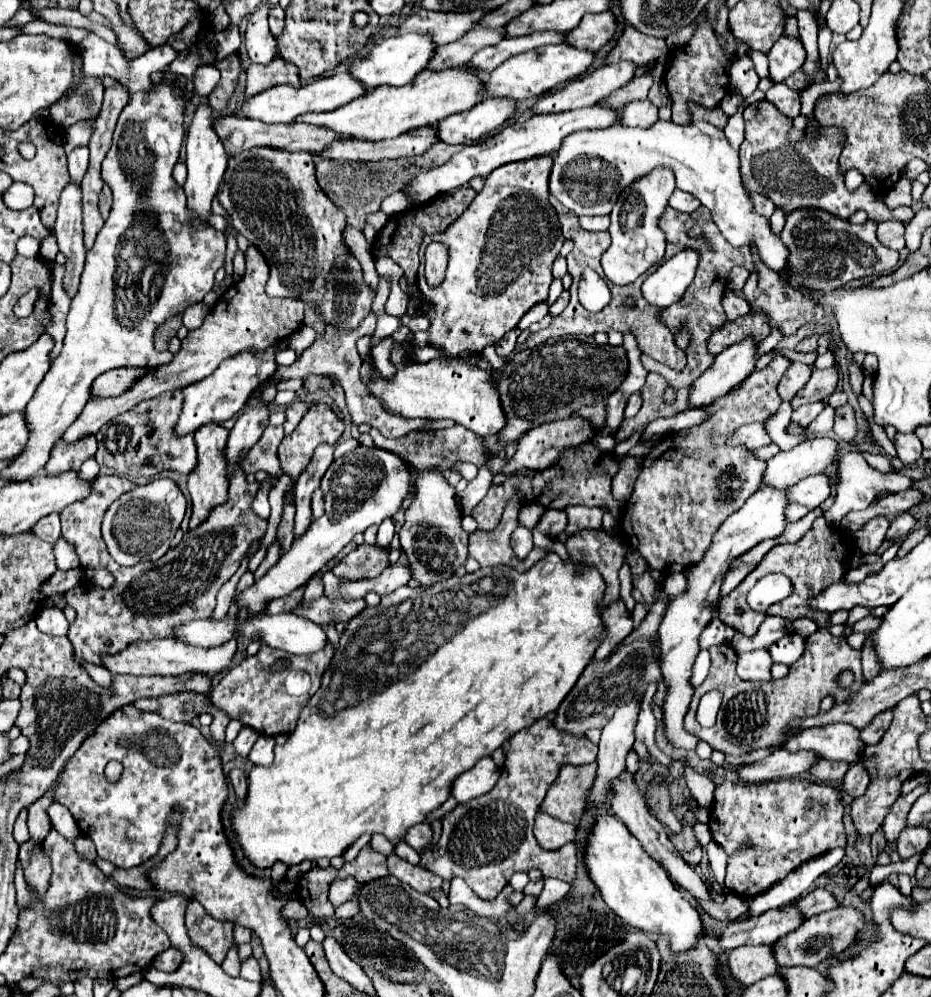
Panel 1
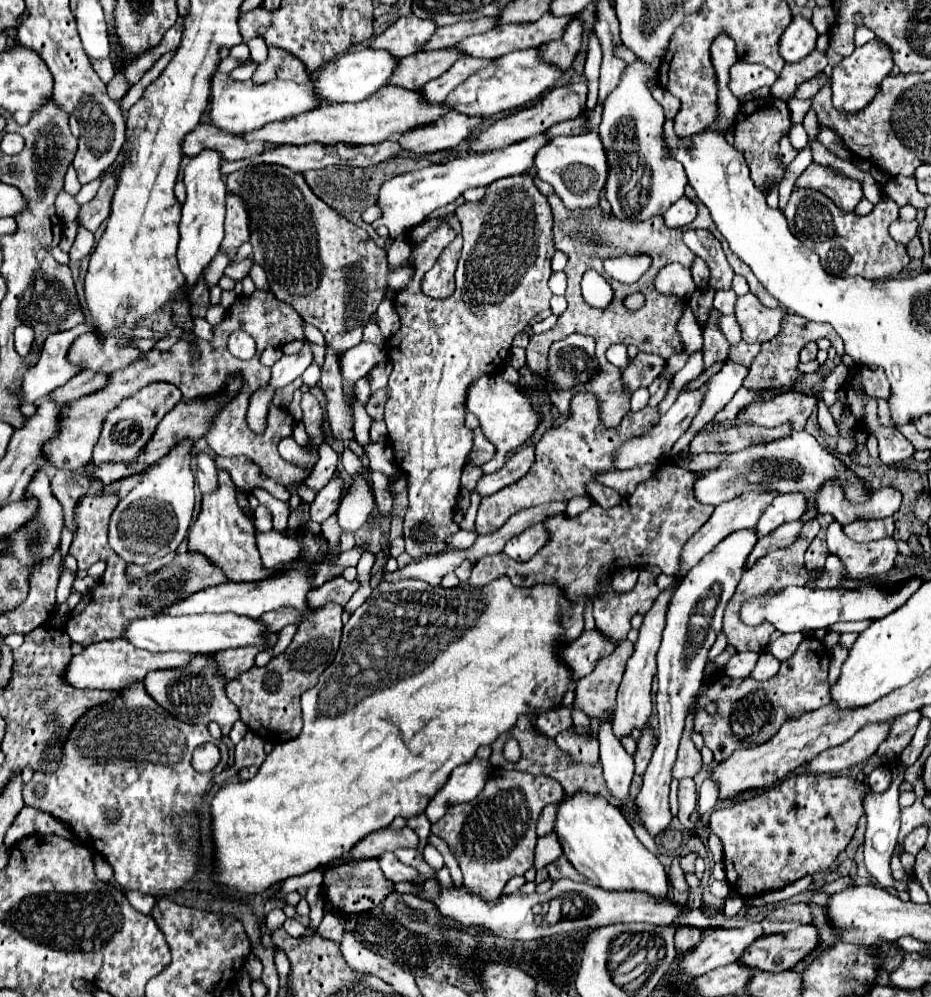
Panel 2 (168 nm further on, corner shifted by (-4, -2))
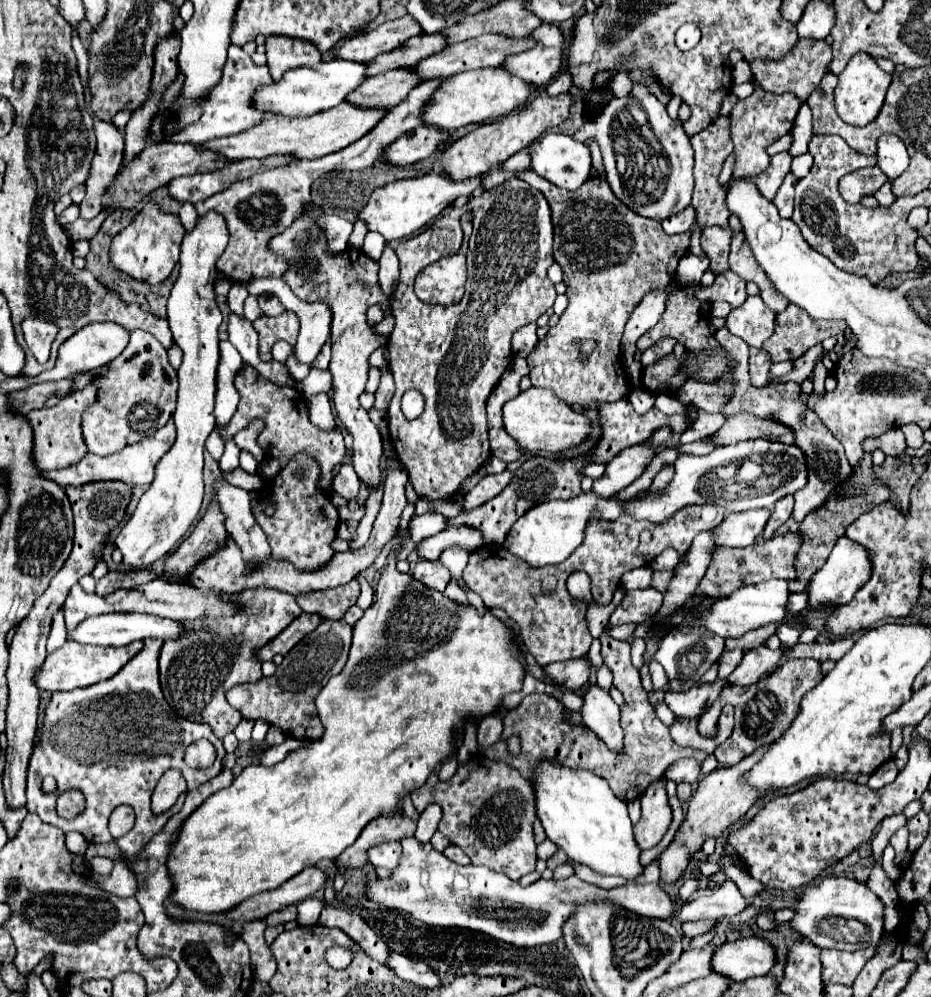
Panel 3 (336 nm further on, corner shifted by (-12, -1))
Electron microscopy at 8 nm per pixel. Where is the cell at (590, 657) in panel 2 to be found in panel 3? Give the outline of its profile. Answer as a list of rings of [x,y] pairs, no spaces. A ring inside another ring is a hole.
[[[582,657],[582,659],[562,661],[562,663],[550,663],[544,667],[544,673],[558,685],[562,685],[570,691],[580,691],[588,681],[590,661],[586,657]]]

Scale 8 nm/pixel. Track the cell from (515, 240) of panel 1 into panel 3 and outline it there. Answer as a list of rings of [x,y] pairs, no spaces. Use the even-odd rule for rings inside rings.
[[[508,179],[504,181],[502,185],[490,189],[490,191],[484,191],[482,197],[472,197],[468,201],[468,211],[474,213],[474,229],[472,229],[472,235],[470,235],[470,247],[468,247],[468,281],[466,281],[466,293],[462,297],[460,303],[456,305],[450,305],[450,307],[442,307],[442,305],[426,305],[422,303],[416,295],[414,295],[414,277],[418,275],[418,271],[422,271],[426,265],[402,265],[402,247],[398,243],[398,247],[394,249],[396,255],[398,255],[398,261],[400,261],[400,281],[394,289],[394,295],[390,299],[390,313],[394,315],[394,331],[390,333],[390,339],[388,339],[388,353],[390,353],[390,369],[392,369],[392,375],[394,375],[394,381],[396,381],[396,393],[392,397],[392,403],[388,407],[388,427],[390,427],[390,437],[392,437],[392,445],[394,449],[398,451],[406,471],[408,471],[408,477],[410,477],[410,485],[414,487],[414,491],[426,499],[450,499],[454,495],[454,491],[458,489],[458,485],[468,477],[472,475],[476,469],[480,469],[484,465],[486,459],[492,457],[490,453],[490,445],[488,445],[488,421],[486,421],[486,401],[488,401],[488,395],[492,393],[492,389],[498,385],[504,369],[510,365],[512,361],[512,345],[510,345],[510,339],[512,339],[512,333],[516,329],[520,329],[522,325],[528,325],[532,321],[536,321],[542,313],[546,313],[552,305],[554,305],[554,299],[556,299],[556,291],[554,291],[554,285],[550,283],[550,279],[546,277],[546,271],[548,267],[554,263],[554,257],[552,257],[552,217],[550,217],[550,207],[544,199],[544,195],[530,187],[528,183],[520,181],[520,179]],[[462,315],[464,315],[464,331],[458,331],[460,327],[460,321],[462,321]],[[408,389],[416,389],[424,395],[426,399],[426,409],[424,413],[414,419],[414,421],[408,421],[404,419],[402,411],[400,411],[400,399],[404,395],[404,391]]]

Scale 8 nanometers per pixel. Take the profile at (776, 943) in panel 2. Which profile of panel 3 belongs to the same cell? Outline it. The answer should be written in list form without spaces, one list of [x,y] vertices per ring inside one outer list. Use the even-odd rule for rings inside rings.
[[[742,937],[726,941],[714,951],[712,971],[732,981],[766,975],[774,965],[774,949],[762,937]]]

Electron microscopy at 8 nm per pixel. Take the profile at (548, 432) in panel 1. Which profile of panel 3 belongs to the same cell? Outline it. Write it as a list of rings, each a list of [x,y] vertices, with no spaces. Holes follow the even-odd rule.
[[[502,471],[502,473],[496,473],[496,475],[486,475],[472,491],[468,491],[464,495],[462,507],[466,511],[470,511],[470,509],[476,509],[476,507],[484,505],[492,497],[496,497],[510,483],[510,479],[512,479],[510,471]]]

